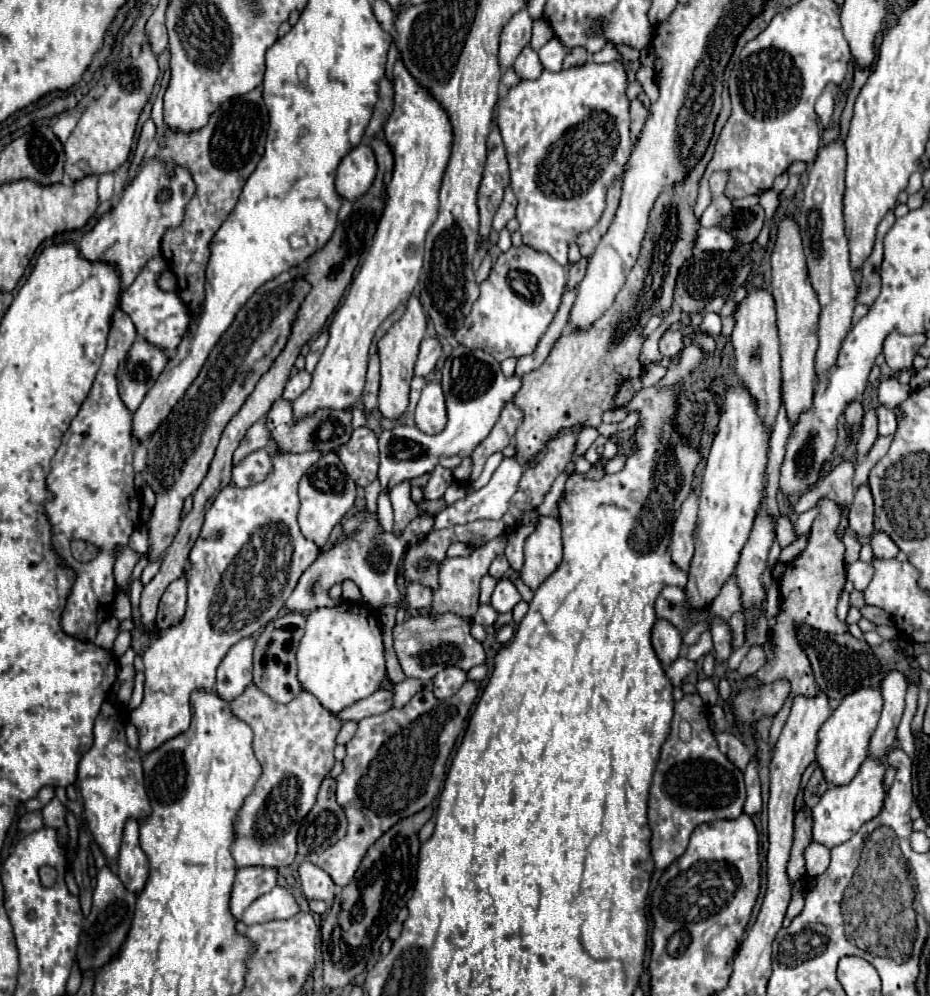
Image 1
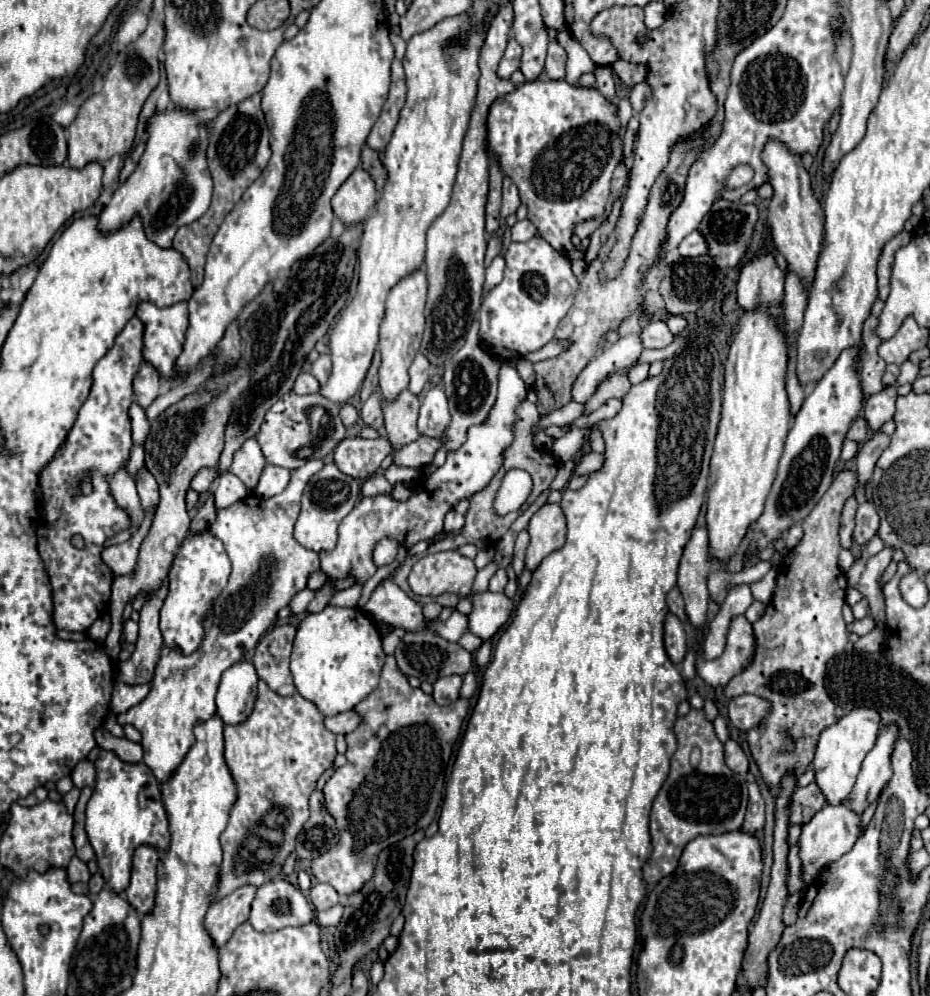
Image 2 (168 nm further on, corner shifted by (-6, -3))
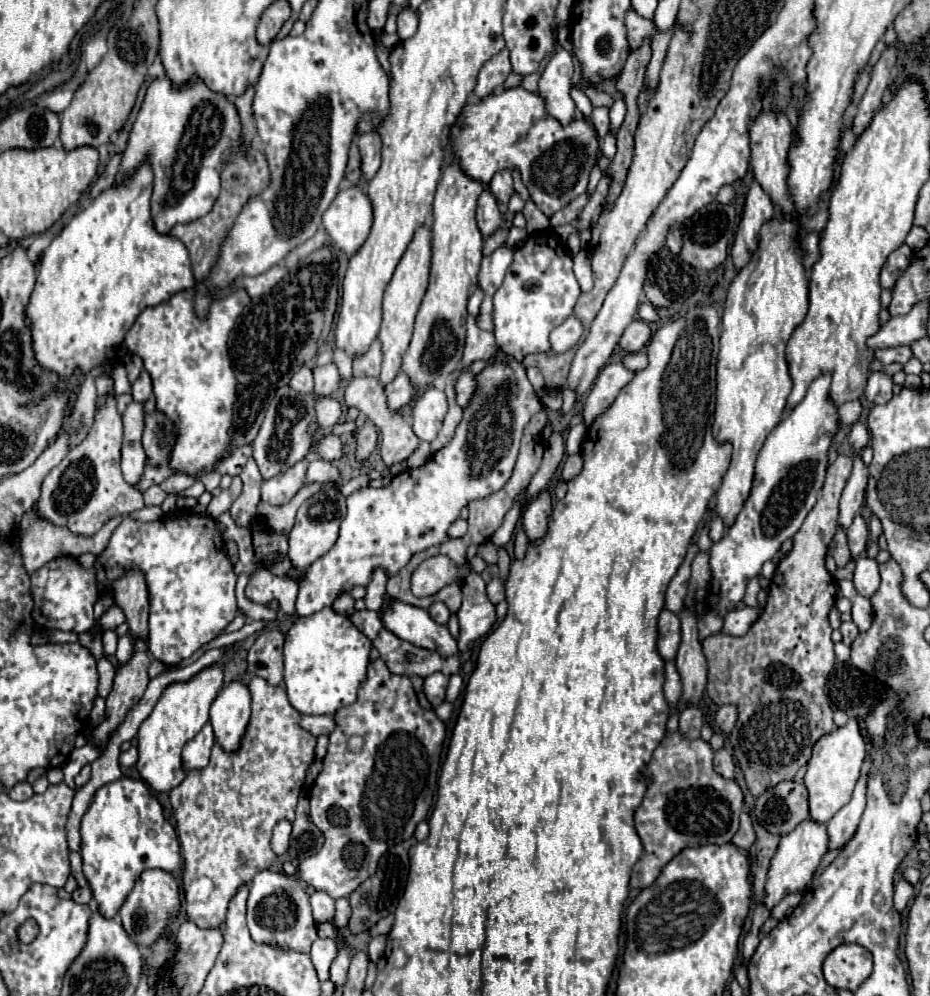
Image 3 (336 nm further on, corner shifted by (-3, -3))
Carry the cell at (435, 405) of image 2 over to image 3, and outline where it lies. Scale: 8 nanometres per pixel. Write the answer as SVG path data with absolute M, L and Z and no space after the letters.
M430 386L420 398L418 402L414 404L414 410L412 410L412 428L414 428L414 434L420 438L420 440L426 440L426 442L432 442L440 428L442 428L442 420L446 416L446 410L448 410L448 404L446 404L446 394L436 390L434 386Z

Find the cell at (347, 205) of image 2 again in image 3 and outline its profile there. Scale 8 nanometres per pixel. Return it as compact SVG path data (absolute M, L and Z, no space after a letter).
M350 186L338 192L334 202L322 216L326 232L332 236L336 248L352 256L372 226L372 202L358 186Z

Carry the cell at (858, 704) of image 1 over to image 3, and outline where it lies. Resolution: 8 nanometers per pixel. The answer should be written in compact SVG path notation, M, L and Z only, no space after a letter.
M850 718L846 726L824 734L812 748L812 758L808 760L808 772L804 784L810 794L810 818L816 822L828 822L844 804L850 802L854 784L860 776L862 762L866 758L866 742L860 734L858 720Z

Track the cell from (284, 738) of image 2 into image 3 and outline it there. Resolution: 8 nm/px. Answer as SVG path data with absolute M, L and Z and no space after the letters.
M252 678L248 686L252 692L252 716L246 734L242 736L240 748L234 752L226 752L222 750L222 746L214 744L210 764L204 770L188 772L186 780L170 792L176 832L184 856L184 884L190 886L202 876L210 878L214 884L214 890L210 892L206 902L194 902L186 906L188 918L200 928L212 928L222 924L230 898L234 898L238 886L244 886L254 878L254 874L268 870L274 864L276 854L270 848L272 830L280 820L294 822L294 810L300 798L300 790L306 782L308 768L316 756L316 738L308 730L302 730L302 714L294 706L290 706L286 686L270 686L264 678Z

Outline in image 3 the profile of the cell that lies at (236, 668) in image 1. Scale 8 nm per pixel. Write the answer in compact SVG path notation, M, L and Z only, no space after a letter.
M232 680L224 686L210 706L210 724L216 742L232 752L238 748L246 724L250 720L250 688L242 680Z

